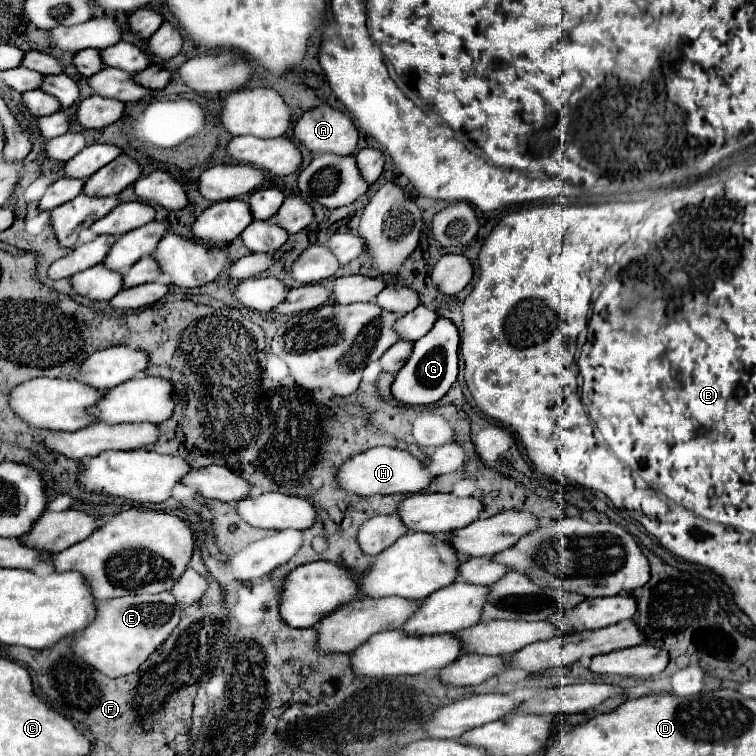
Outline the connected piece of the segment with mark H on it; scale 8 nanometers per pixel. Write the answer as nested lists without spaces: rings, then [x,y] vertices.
[[[379,446],[379,448],[371,448],[367,452],[361,452],[353,458],[347,458],[347,462],[343,462],[343,466],[337,472],[337,480],[343,490],[367,498],[367,496],[375,496],[375,494],[421,492],[429,486],[429,482],[433,480],[433,474],[427,468],[423,468],[423,464],[417,458],[413,458],[409,452]]]

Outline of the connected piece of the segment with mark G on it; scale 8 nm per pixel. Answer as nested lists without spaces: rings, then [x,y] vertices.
[[[439,318],[433,324],[433,328],[413,344],[411,356],[407,358],[405,366],[397,372],[391,384],[391,394],[397,402],[409,406],[435,404],[449,392],[449,388],[457,380],[457,368],[459,368],[459,332],[453,322]]]

